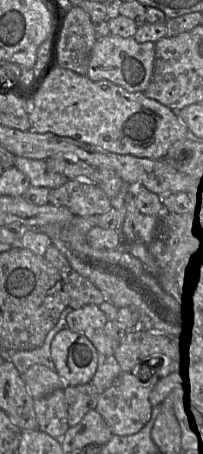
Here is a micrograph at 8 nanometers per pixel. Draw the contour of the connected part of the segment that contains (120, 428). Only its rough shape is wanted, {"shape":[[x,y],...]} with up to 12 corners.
{"shape":[[149,364],[141,380],[122,372],[97,396],[112,435],[136,434],[152,413],[159,381]]}

